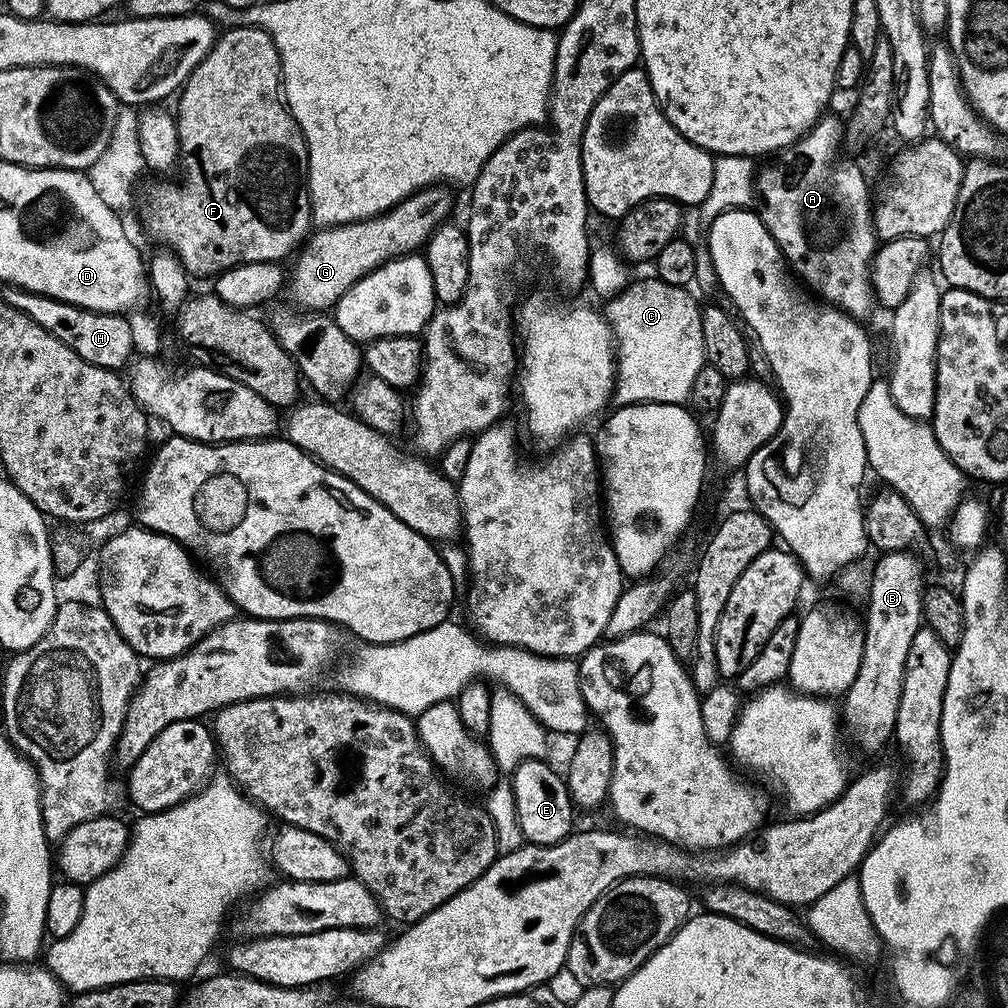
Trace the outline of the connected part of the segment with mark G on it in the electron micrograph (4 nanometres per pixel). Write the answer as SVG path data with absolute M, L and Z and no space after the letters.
M411 196L395 204L389 212L353 224L340 224L336 228L320 228L307 237L306 243L295 257L296 265L286 280L286 296L300 310L323 313L340 301L340 296L354 286L354 282L370 274L388 260L396 260L423 249L432 231L449 219L454 202L416 202Z

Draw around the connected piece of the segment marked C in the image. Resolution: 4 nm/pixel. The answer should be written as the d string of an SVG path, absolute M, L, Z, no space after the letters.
M659 277L633 281L607 301L604 316L612 329L617 354L613 403L626 405L684 404L699 372L705 367L701 307L685 288L670 286Z

